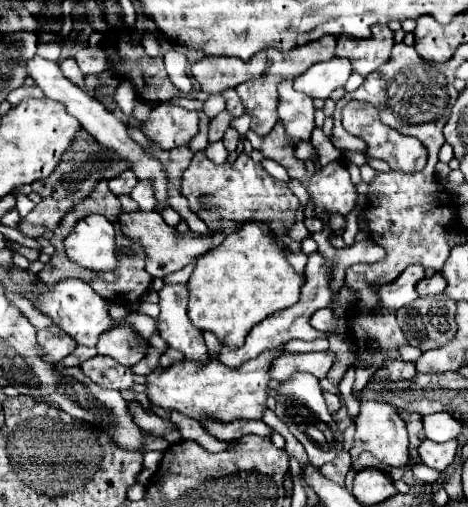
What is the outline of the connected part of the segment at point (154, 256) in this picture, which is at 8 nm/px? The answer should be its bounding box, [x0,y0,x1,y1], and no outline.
[120,211,212,277]

